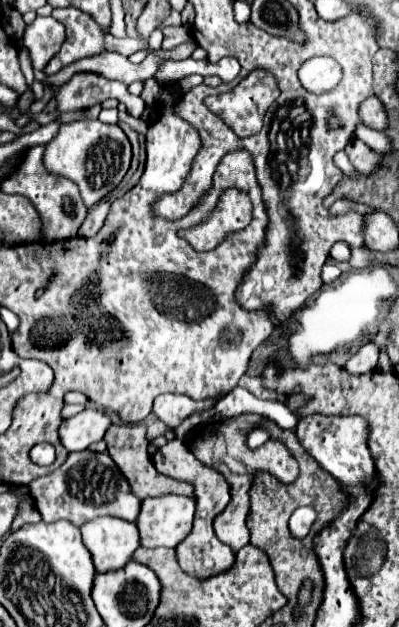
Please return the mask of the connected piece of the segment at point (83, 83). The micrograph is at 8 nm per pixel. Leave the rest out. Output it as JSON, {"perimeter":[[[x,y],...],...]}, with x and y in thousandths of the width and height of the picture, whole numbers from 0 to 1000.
{"perimeter":[[[193,115],[138,147],[148,179],[228,172],[233,166],[258,163],[263,156],[293,156],[313,166],[326,183],[341,188],[351,188],[366,172],[356,156],[328,152],[321,139],[308,137],[303,131],[283,131],[238,115]]]}

